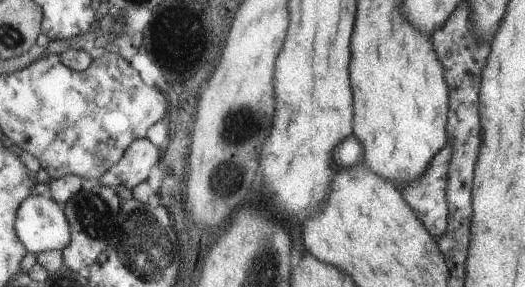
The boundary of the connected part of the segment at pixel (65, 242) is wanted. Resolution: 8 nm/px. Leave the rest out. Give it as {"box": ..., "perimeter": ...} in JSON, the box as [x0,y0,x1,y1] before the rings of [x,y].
{"box":[16,194,72,253],"perimeter":[[[48,194],[29,197],[16,217],[17,237],[31,253],[63,251],[72,241],[71,223],[64,205]]]}

